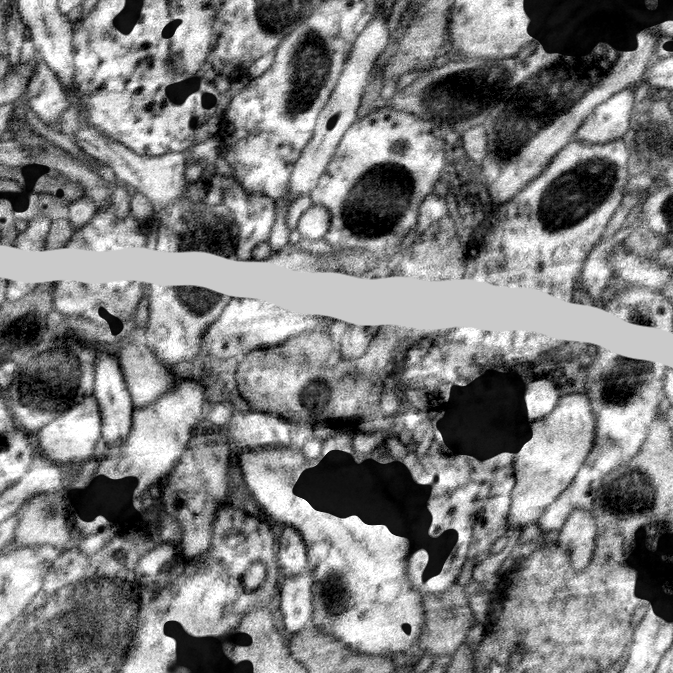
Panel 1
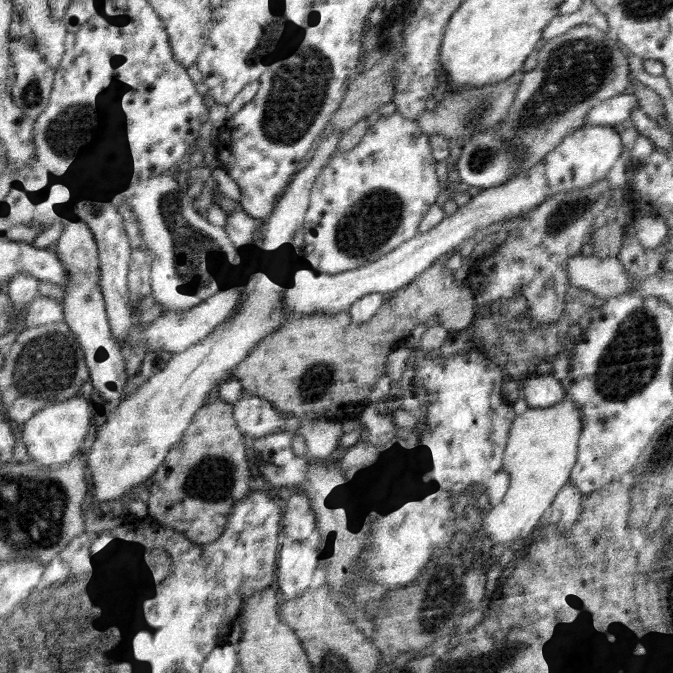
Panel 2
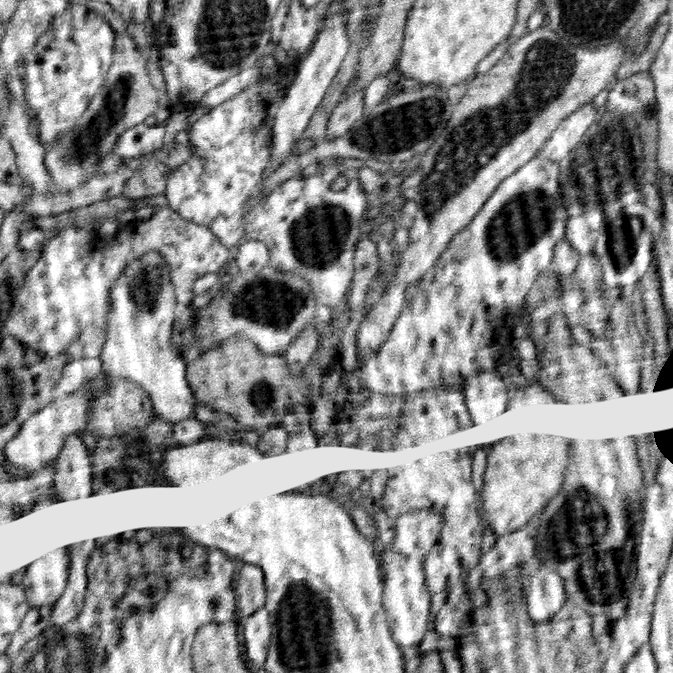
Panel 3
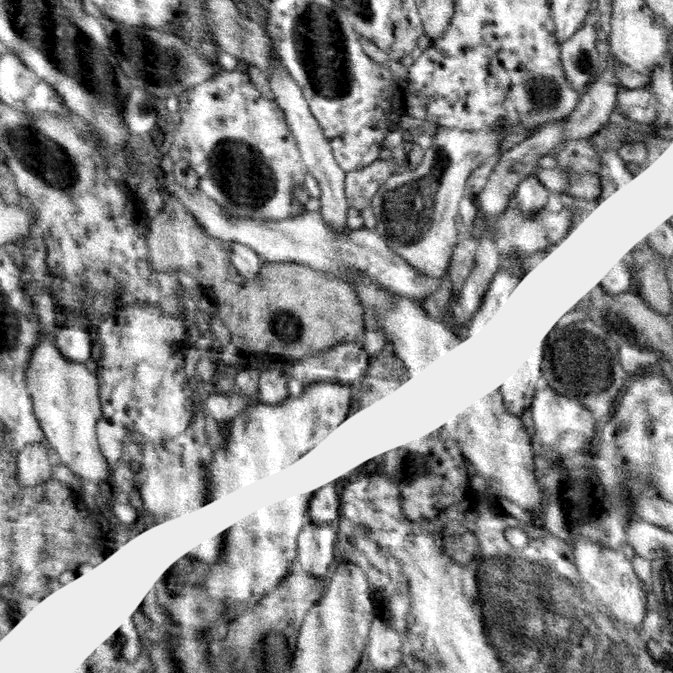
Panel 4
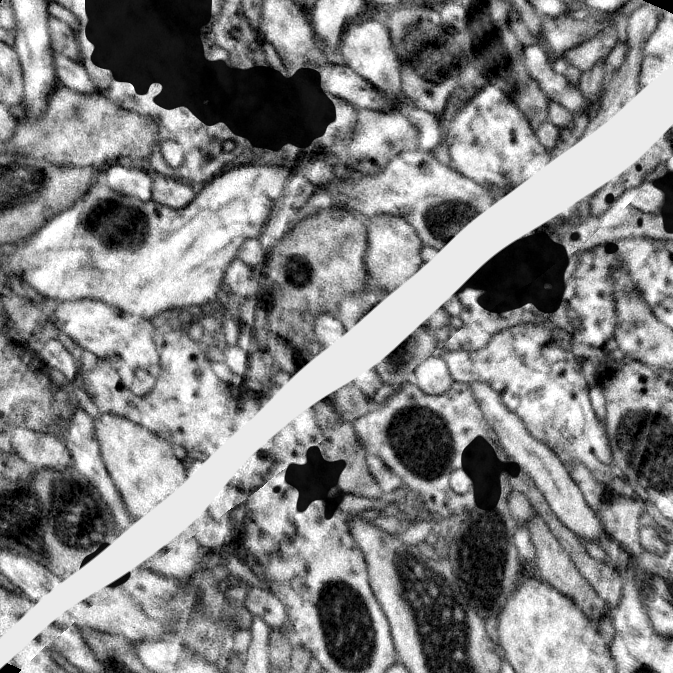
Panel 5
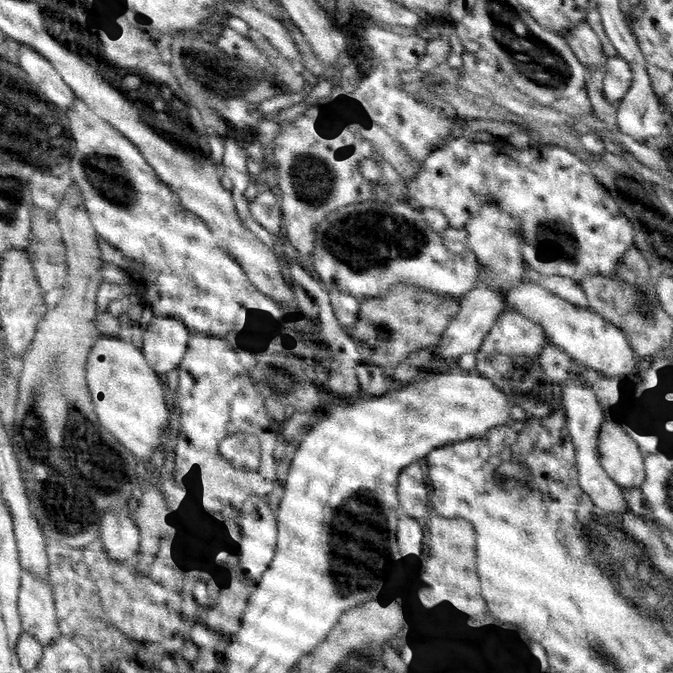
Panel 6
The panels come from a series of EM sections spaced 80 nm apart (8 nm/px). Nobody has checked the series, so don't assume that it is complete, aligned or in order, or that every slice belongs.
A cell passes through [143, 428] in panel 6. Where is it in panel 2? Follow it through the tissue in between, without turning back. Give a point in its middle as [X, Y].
[542, 445]

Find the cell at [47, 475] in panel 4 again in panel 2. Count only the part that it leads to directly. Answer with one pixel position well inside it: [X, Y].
[564, 510]

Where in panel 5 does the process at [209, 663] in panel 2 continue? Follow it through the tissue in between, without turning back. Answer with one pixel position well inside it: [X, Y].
[73, 73]

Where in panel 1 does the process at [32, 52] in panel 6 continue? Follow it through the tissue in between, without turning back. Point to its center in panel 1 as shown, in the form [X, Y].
[609, 121]

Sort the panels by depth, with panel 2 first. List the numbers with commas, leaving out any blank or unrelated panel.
2, 4, 1, 5, 3, 6

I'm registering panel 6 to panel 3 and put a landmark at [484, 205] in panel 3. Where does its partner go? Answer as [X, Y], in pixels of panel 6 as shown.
[146, 160]

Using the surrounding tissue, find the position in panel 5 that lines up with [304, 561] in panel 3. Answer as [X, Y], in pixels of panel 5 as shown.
[168, 251]

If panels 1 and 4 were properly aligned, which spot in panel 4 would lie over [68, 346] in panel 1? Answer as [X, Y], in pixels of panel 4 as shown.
[563, 330]

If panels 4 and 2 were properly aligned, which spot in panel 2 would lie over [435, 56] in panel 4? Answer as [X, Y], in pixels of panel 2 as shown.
[186, 94]

